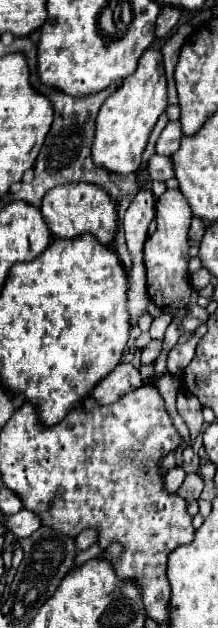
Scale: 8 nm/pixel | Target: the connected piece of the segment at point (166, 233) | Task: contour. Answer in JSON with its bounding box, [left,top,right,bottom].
[145,189,191,315]

